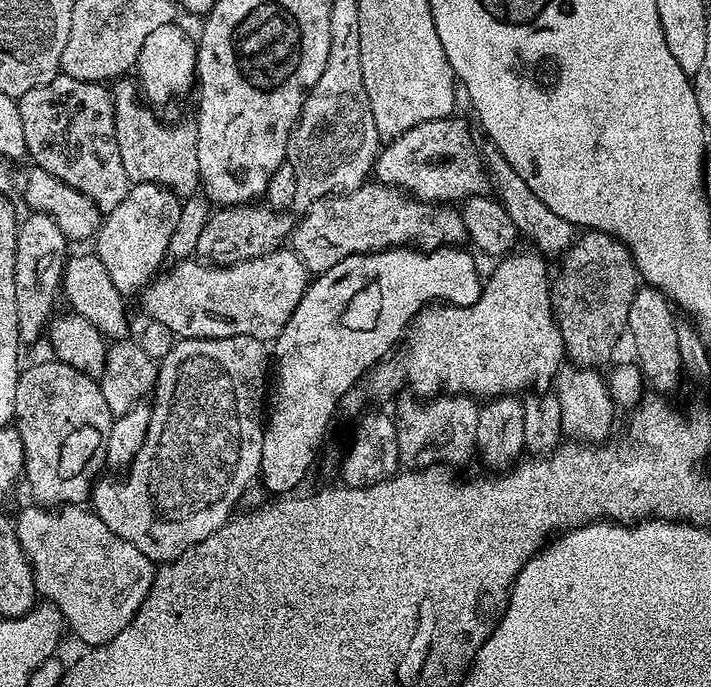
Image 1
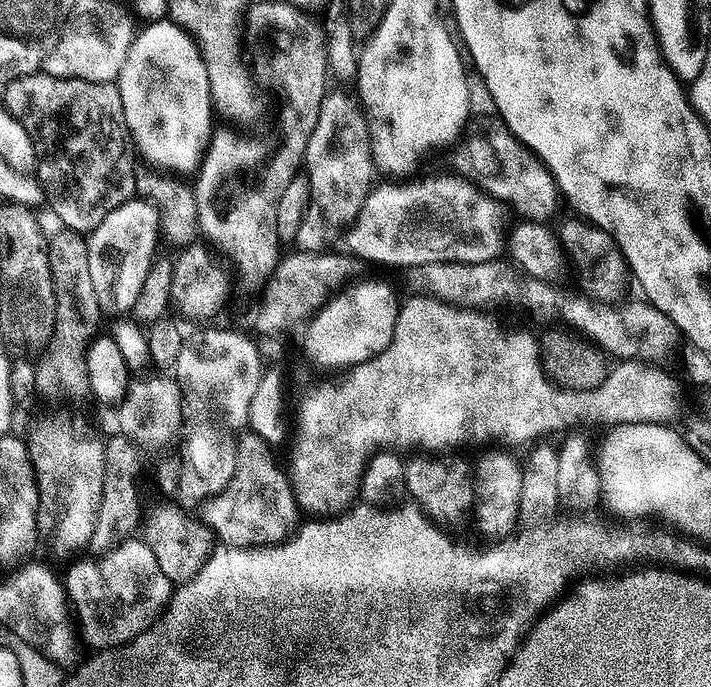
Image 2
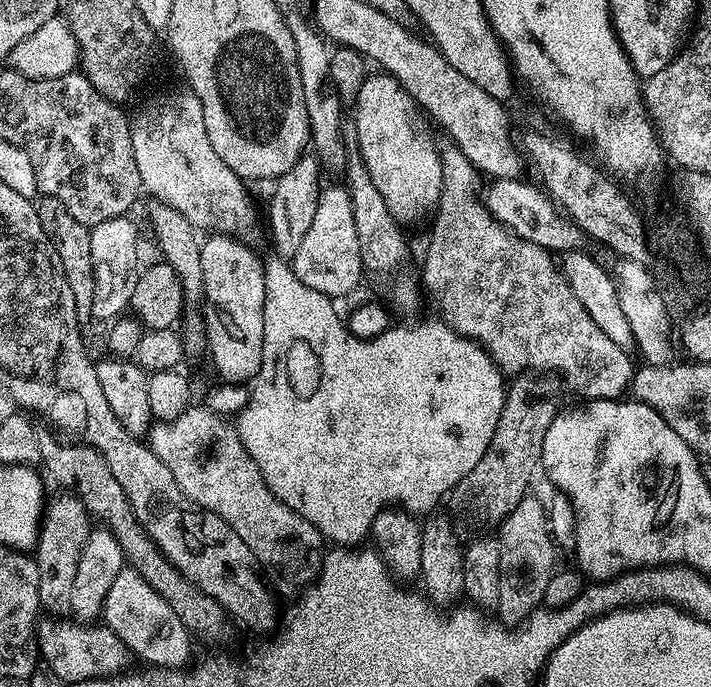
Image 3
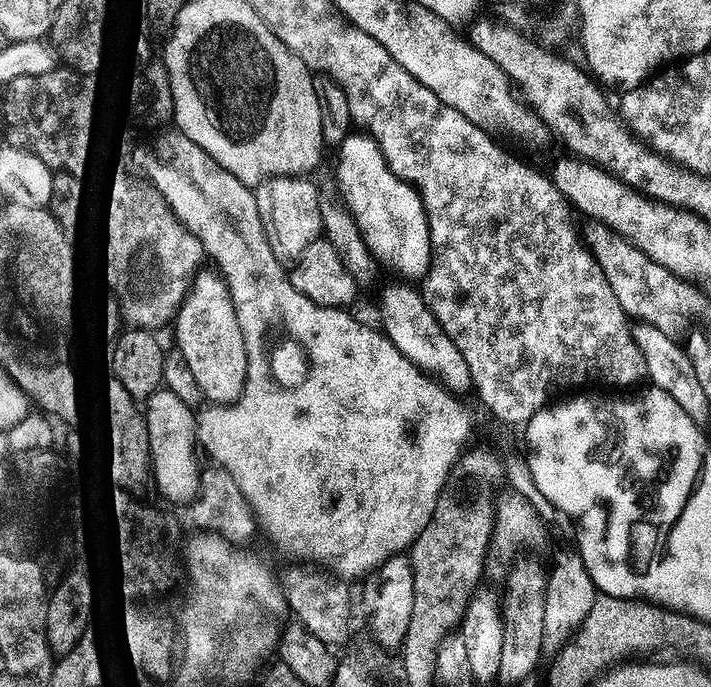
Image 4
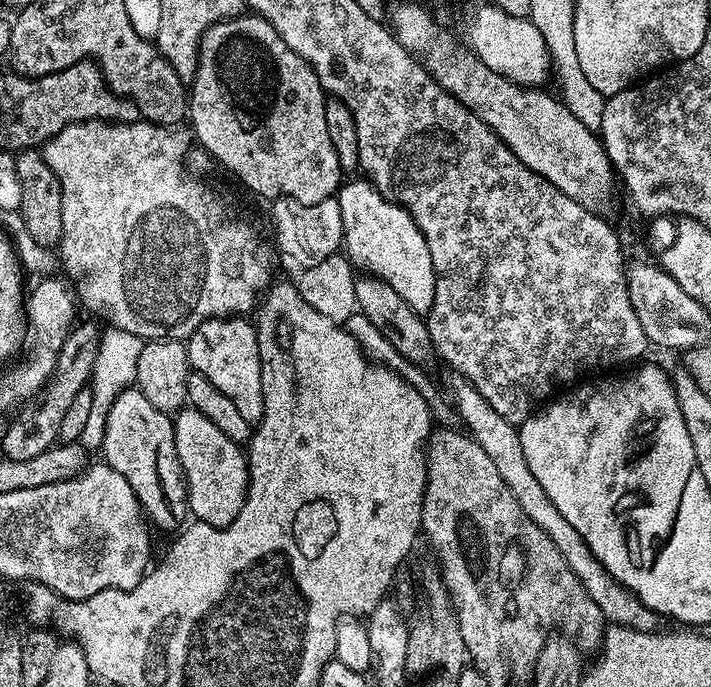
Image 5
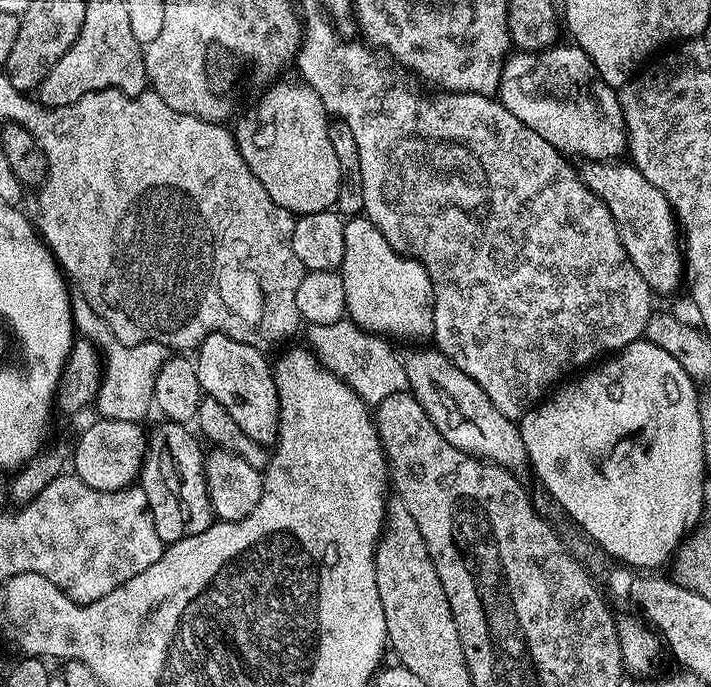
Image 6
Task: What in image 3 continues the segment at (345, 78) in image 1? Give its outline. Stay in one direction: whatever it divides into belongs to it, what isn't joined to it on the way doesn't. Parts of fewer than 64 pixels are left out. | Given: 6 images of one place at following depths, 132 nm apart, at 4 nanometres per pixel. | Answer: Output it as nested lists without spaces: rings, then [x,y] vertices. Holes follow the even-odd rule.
[[[340,184],[321,187],[318,208],[314,210],[314,218],[310,221],[310,230],[306,230],[302,242],[298,242],[290,263],[292,273],[298,282],[302,282],[302,286],[310,286],[310,290],[318,290],[318,294],[329,298],[349,293],[362,282],[366,271],[358,252],[354,211],[351,210],[350,194],[346,187]]]

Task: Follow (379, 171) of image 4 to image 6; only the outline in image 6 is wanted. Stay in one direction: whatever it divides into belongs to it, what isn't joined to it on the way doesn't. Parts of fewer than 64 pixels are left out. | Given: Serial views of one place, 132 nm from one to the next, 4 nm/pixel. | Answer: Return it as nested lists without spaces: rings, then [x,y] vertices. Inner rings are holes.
[[[363,215],[354,216],[344,221],[344,257],[340,263],[339,269],[340,277],[344,283],[346,290],[346,316],[347,319],[357,324],[358,327],[365,330],[367,333],[375,333],[379,337],[391,338],[390,336],[397,336],[400,340],[420,340],[416,342],[424,342],[422,340],[429,339],[434,330],[434,306],[432,301],[432,279],[428,277],[428,271],[418,263],[417,260],[411,259],[401,253],[396,252],[391,246],[390,242],[386,242],[386,238],[377,228],[372,224],[372,221],[365,218]]]

